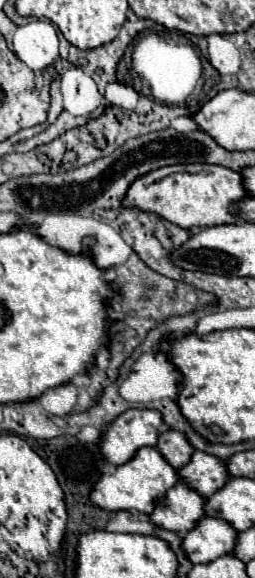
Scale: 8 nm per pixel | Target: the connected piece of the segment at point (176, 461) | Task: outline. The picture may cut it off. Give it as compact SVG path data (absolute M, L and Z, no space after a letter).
M169 430L165 434L159 434L159 442L155 446L163 458L167 458L167 462L171 462L171 466L179 468L183 464L189 462L191 454L193 454L193 448L191 444L187 442L185 434L181 432L175 432L175 430Z

